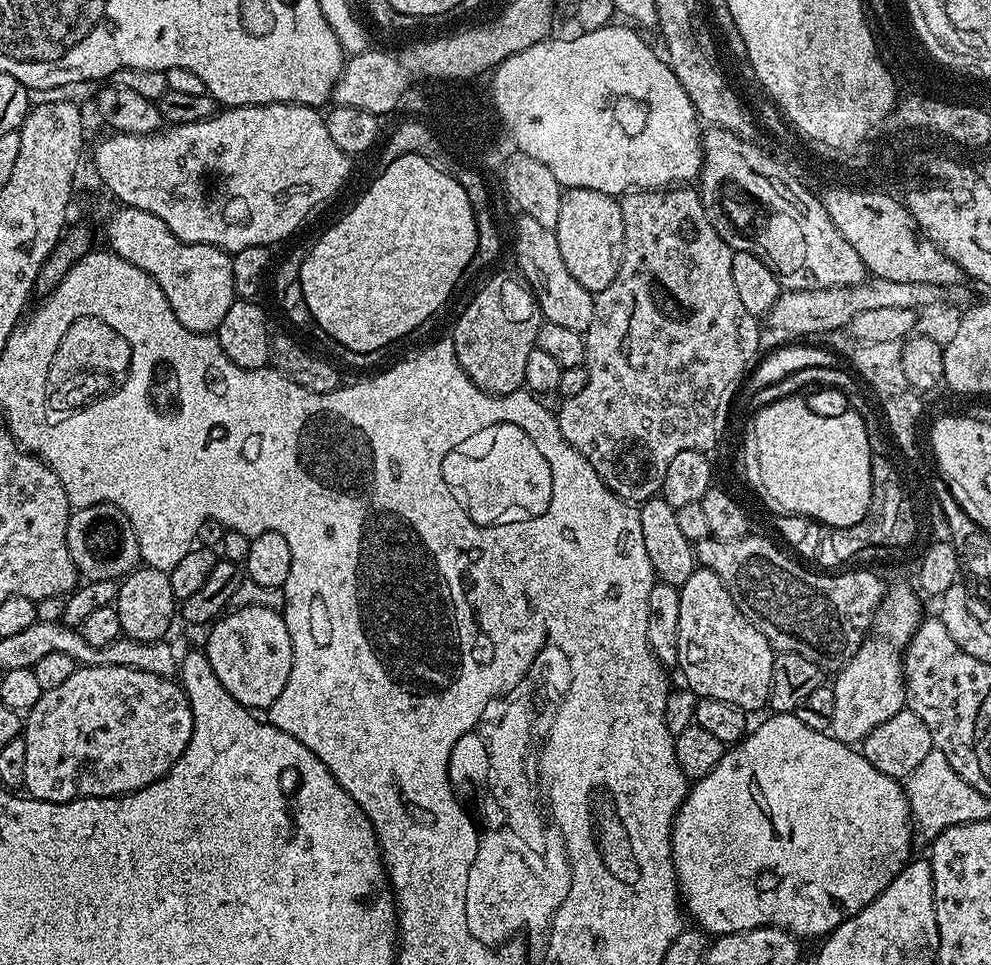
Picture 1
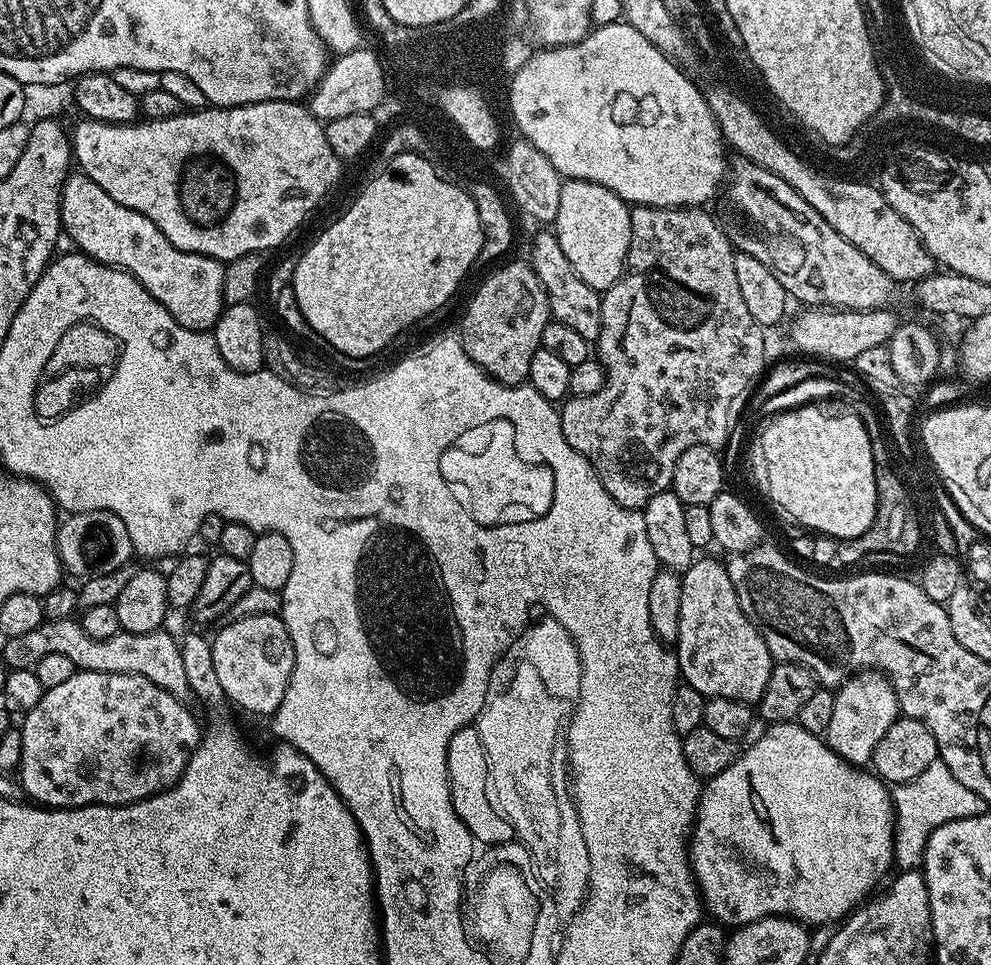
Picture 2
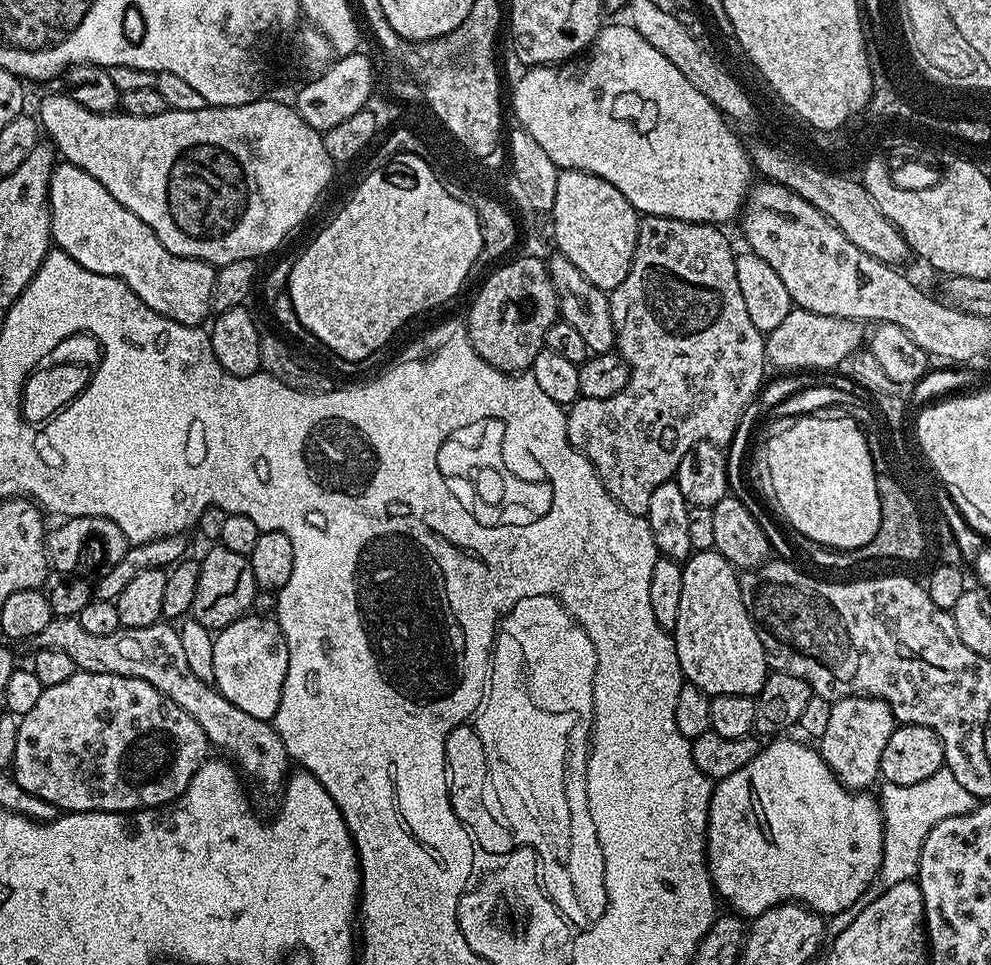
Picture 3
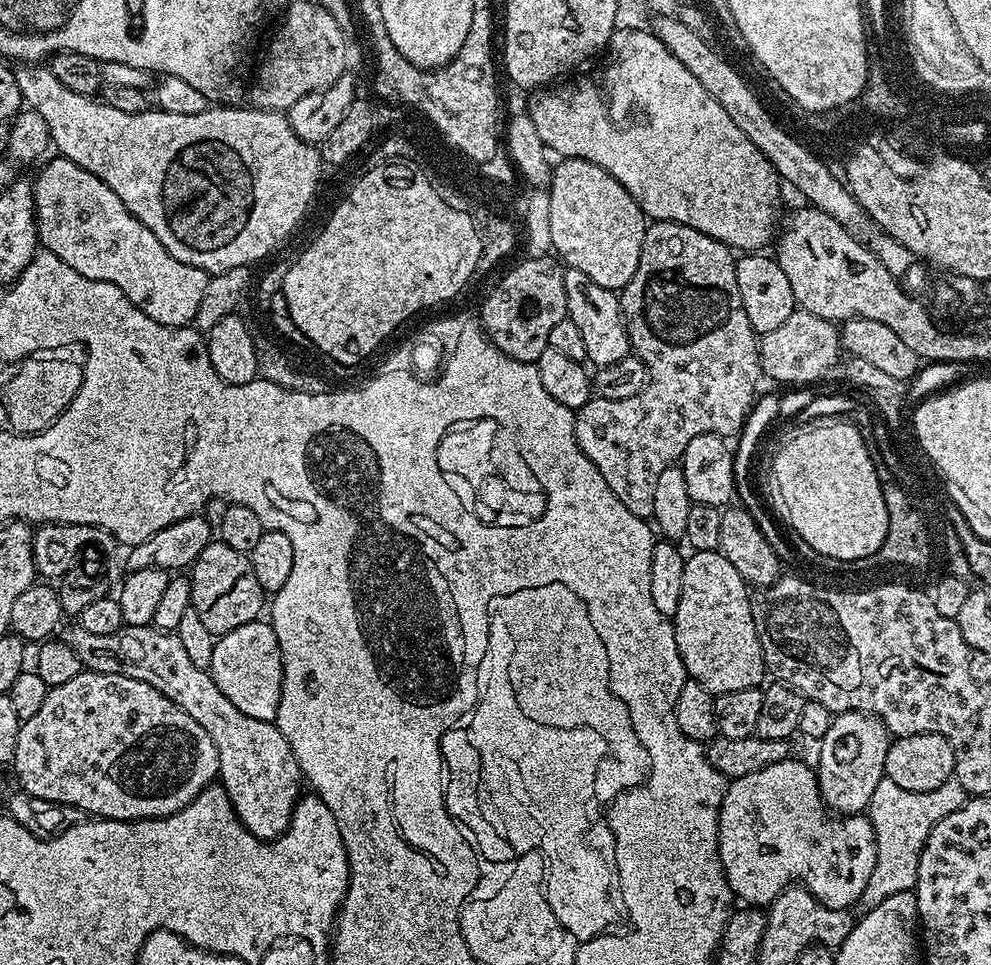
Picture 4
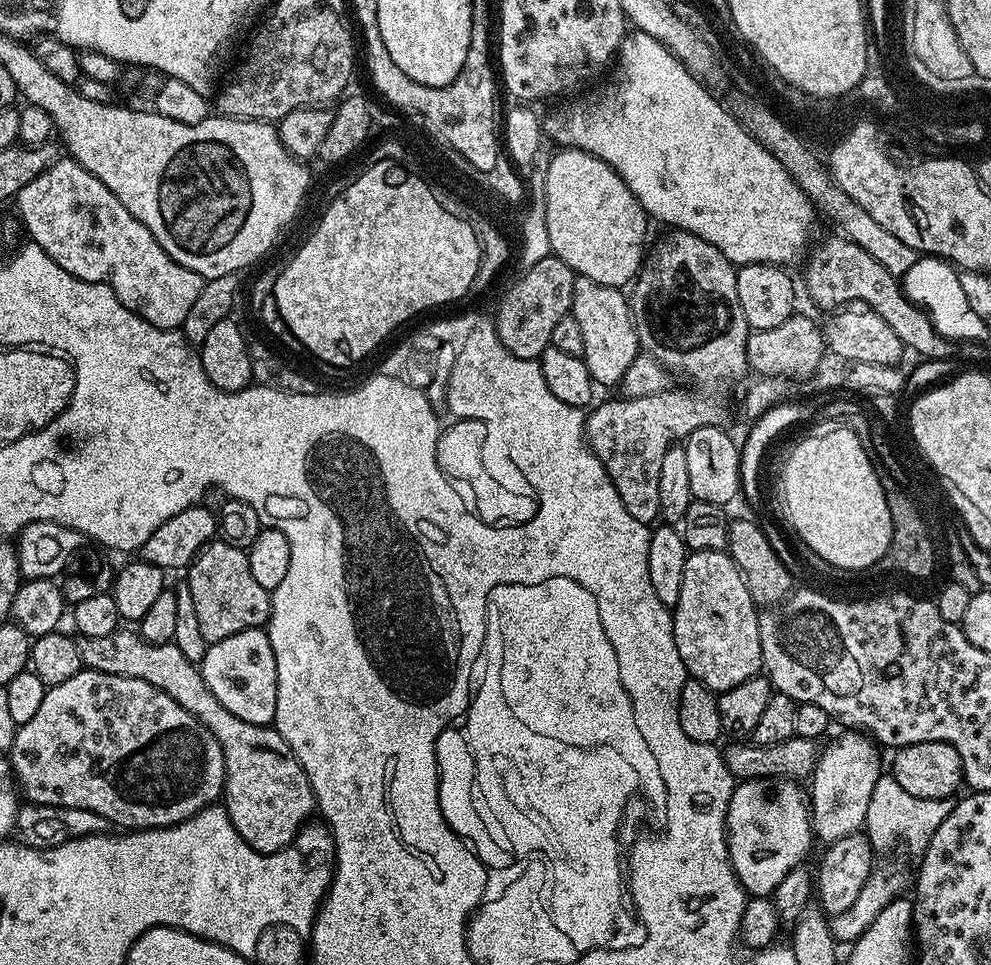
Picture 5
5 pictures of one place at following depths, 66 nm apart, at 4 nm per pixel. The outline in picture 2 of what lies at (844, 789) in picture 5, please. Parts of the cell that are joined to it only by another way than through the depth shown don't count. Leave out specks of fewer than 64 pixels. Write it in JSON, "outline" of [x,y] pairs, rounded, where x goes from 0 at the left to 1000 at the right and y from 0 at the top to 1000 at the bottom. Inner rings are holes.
{"outline":[[[869,694],[842,717],[842,740],[834,760],[834,769],[855,792],[872,794],[882,781],[882,773],[890,769],[890,761],[909,741],[902,711],[887,694]]]}

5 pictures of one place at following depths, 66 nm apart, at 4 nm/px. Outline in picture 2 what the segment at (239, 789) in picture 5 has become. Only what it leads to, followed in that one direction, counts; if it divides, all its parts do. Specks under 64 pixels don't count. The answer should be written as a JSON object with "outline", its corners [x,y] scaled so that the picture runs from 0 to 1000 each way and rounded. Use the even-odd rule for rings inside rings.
{"outline":[[[80,641],[49,642],[39,647],[34,653],[26,657],[9,659],[3,664],[3,687],[9,693],[35,693],[42,682],[49,678],[67,678],[71,686],[75,686],[78,694],[83,696],[102,696],[103,698],[139,698],[143,703],[151,703],[155,711],[163,711],[180,724],[189,726],[195,720],[192,707],[188,707],[188,693],[184,687],[184,667],[181,662],[170,656],[170,653],[135,657],[122,653],[115,657],[115,661],[91,661],[87,653],[83,653]]]}

